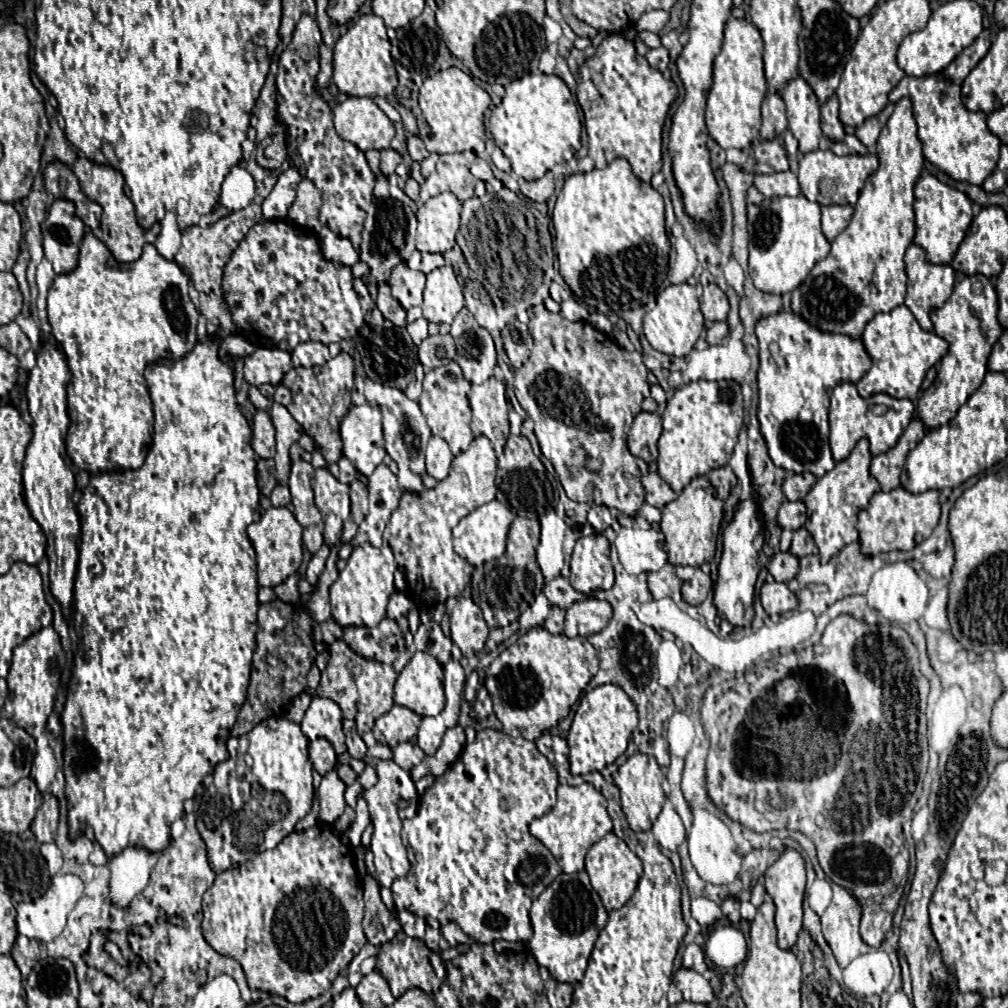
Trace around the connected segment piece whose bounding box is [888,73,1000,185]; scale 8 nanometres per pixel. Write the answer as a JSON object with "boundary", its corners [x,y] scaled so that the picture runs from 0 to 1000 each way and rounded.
{"boundary":[[[935,72],[917,76],[897,76],[881,94],[885,102],[889,98],[903,96],[907,102],[907,116],[911,122],[911,138],[917,148],[917,156],[931,168],[950,180],[964,180],[974,184],[976,176],[984,172],[990,160],[992,138],[980,128],[976,110],[960,110],[954,102],[954,84],[942,80]]]}

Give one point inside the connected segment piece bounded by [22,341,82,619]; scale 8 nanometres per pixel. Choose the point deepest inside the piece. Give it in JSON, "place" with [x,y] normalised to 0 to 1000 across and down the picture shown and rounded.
{"place":[48,473]}

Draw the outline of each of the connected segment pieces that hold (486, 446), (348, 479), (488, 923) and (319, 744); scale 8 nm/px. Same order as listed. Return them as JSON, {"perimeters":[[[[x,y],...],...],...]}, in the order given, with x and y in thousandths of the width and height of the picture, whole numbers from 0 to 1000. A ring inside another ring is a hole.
{"perimeters":[[[[472,434],[462,449],[456,449],[448,457],[446,471],[435,479],[433,485],[425,485],[421,493],[409,493],[401,489],[397,503],[389,509],[383,525],[379,543],[391,547],[395,564],[405,576],[405,590],[419,602],[429,604],[435,596],[456,590],[460,580],[466,576],[468,561],[464,561],[448,545],[448,523],[470,505],[490,497],[492,493],[492,449],[484,434]]],[[[339,451],[337,453],[337,457],[335,457],[335,463],[337,463],[337,477],[339,479],[349,479],[351,475],[353,475],[353,471],[355,471],[355,467],[351,465],[351,461]]],[[[476,723],[472,727],[472,733],[468,737],[462,737],[456,751],[438,769],[433,771],[433,775],[431,775],[431,779],[427,783],[423,783],[421,793],[417,793],[413,811],[399,814],[399,836],[405,842],[405,852],[407,852],[409,860],[401,870],[395,870],[389,876],[389,888],[391,888],[393,900],[403,902],[403,904],[411,906],[413,910],[423,912],[423,916],[432,922],[437,922],[446,914],[450,914],[472,936],[482,938],[482,936],[490,936],[494,932],[500,932],[500,934],[524,934],[528,930],[528,916],[526,916],[526,908],[524,908],[528,892],[534,890],[558,866],[558,860],[552,856],[548,846],[532,830],[528,830],[526,824],[524,824],[526,814],[532,813],[532,811],[538,811],[540,807],[544,807],[548,803],[548,799],[552,797],[552,781],[554,781],[554,767],[544,757],[544,753],[534,745],[532,737],[522,735],[518,731],[508,733],[508,731],[504,731],[502,727],[498,727],[494,723]]],[[[313,733],[308,737],[308,755],[317,769],[323,769],[333,761],[333,745],[325,733]]]]}

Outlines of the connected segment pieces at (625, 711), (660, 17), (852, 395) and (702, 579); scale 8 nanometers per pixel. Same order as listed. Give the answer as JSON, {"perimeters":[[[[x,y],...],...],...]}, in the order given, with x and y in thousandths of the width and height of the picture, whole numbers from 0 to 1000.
{"perimeters":[[[[595,680],[575,693],[571,703],[563,739],[565,739],[565,765],[567,769],[581,769],[585,765],[597,765],[599,759],[609,757],[623,741],[625,729],[633,719],[631,697],[615,684],[615,680]]],[[[643,11],[633,19],[633,23],[629,27],[631,27],[631,31],[641,29],[641,31],[653,33],[663,23],[663,19],[665,19],[665,15],[661,11]]],[[[835,378],[827,384],[823,394],[823,443],[829,457],[841,453],[851,436],[861,434],[865,451],[881,447],[889,441],[893,430],[899,426],[903,416],[907,414],[907,400],[903,396],[889,396],[879,390],[869,390],[863,394],[855,394],[849,388],[849,382],[843,378]]],[[[692,566],[685,576],[678,577],[676,589],[681,598],[694,600],[706,584],[707,576],[704,570],[697,566]]]]}

